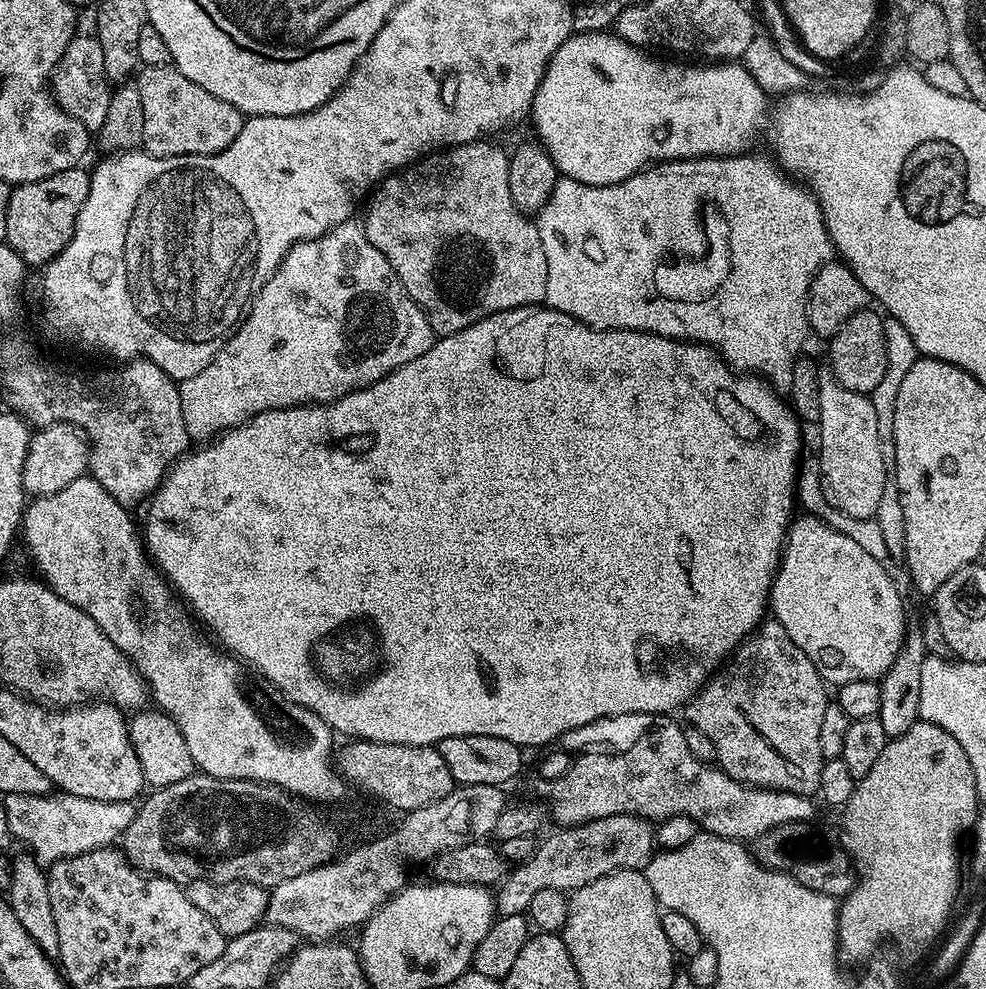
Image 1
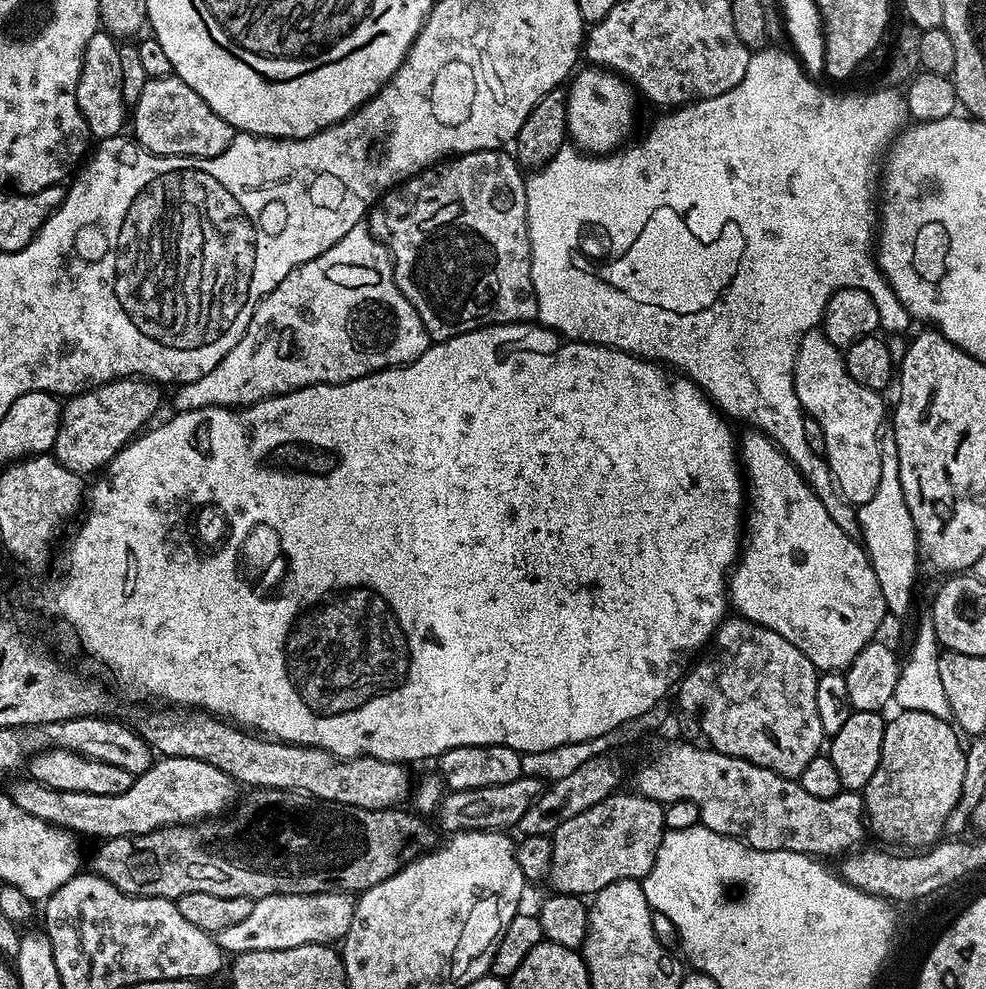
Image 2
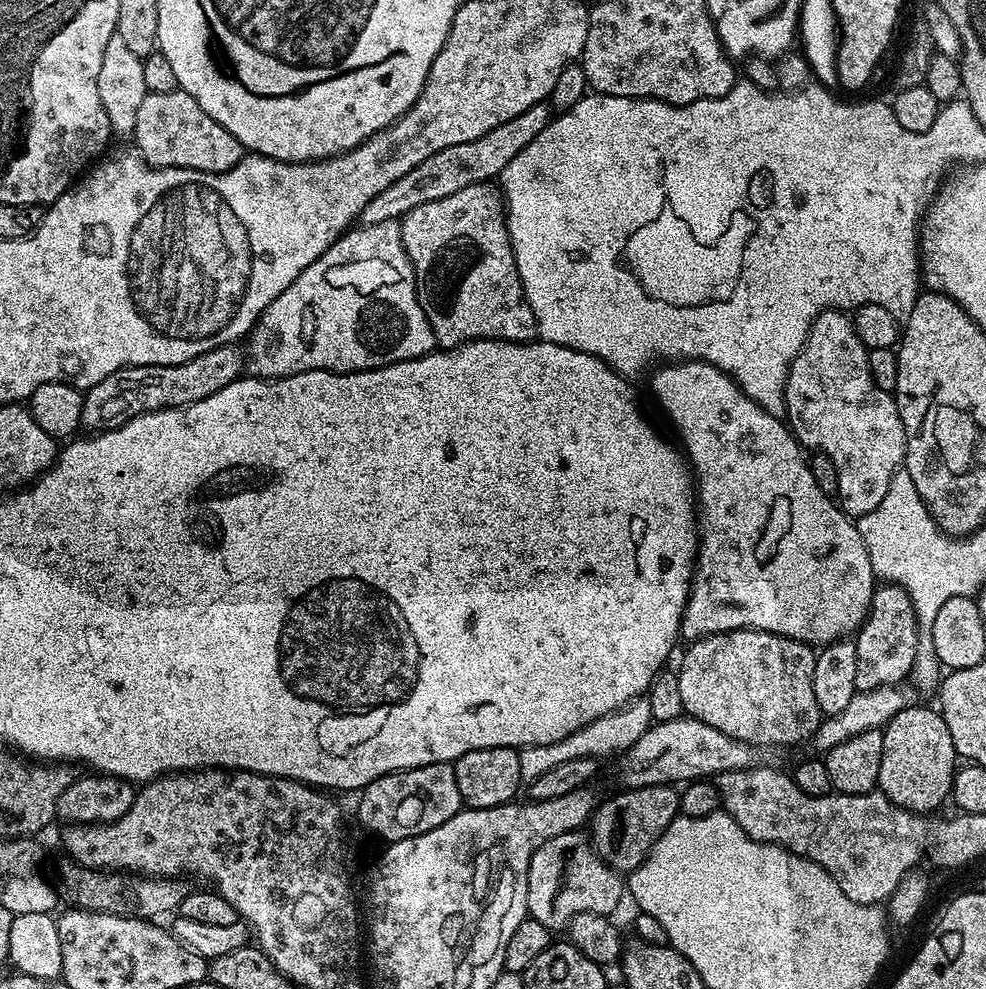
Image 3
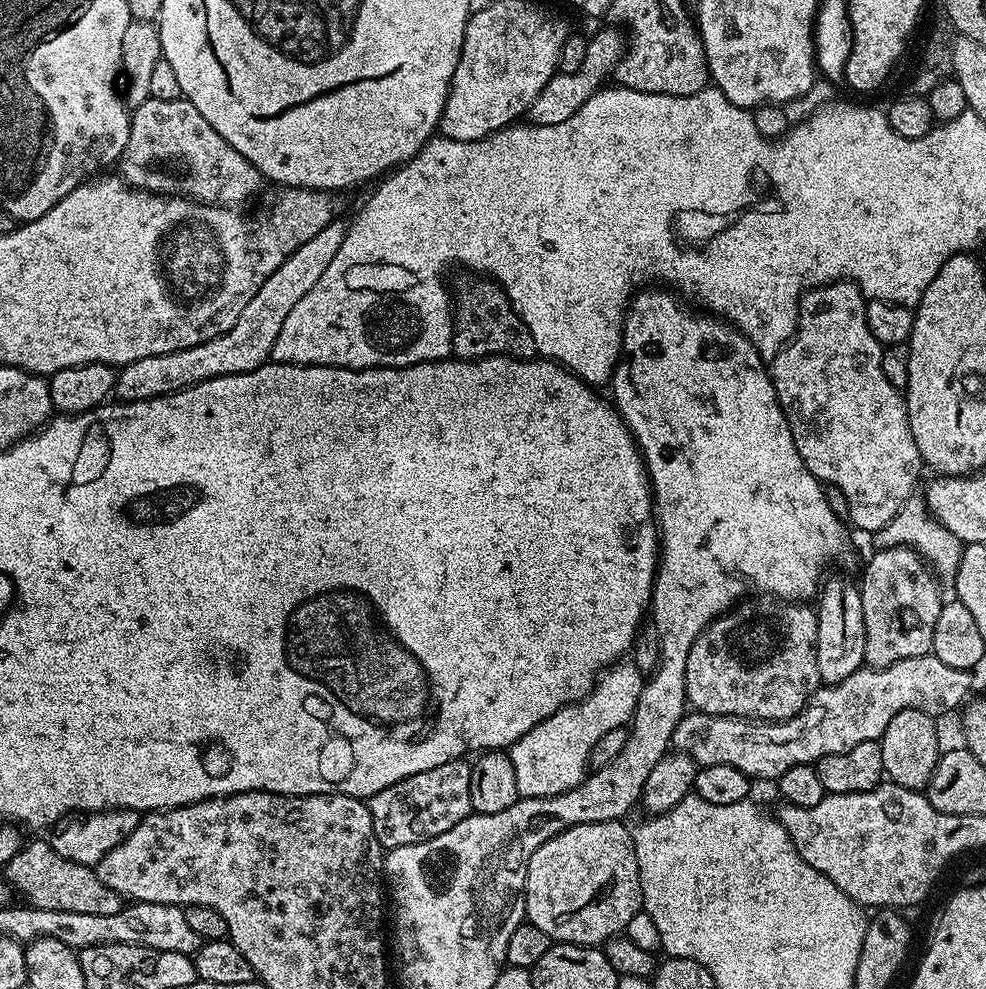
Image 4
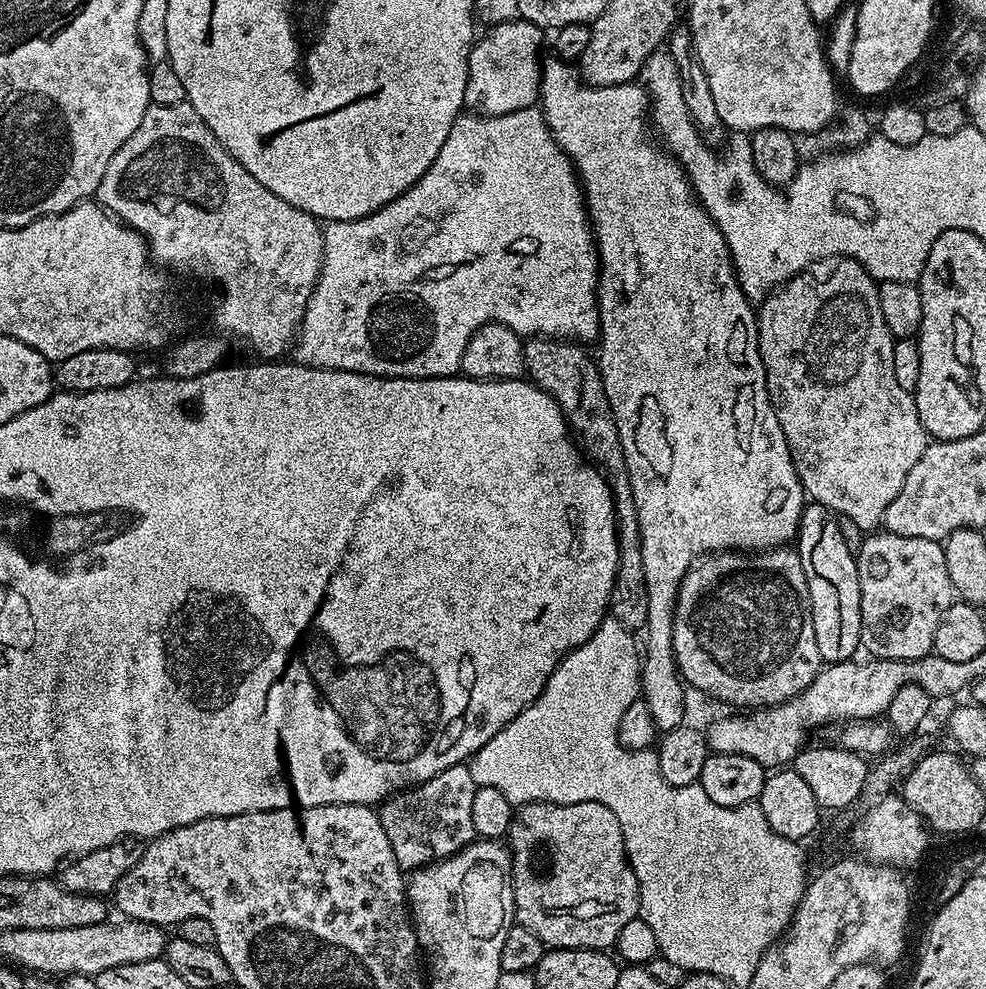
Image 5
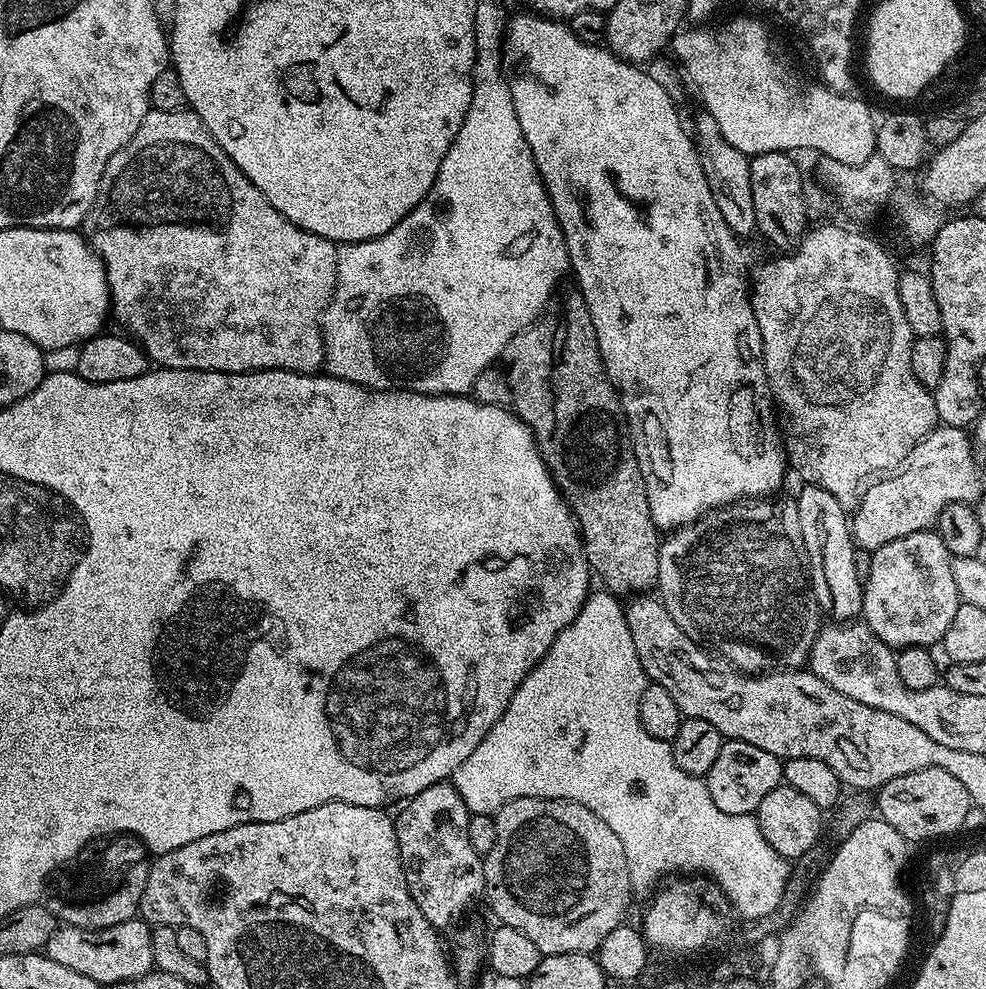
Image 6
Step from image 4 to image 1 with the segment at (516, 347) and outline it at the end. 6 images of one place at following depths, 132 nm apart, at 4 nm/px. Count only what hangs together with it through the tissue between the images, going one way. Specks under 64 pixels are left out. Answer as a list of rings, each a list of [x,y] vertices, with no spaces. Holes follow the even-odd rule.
[[[487,139],[473,140],[470,144],[458,144],[447,150],[434,152],[430,156],[423,157],[401,168],[399,172],[393,172],[376,185],[374,191],[367,197],[368,209],[364,212],[362,227],[366,238],[380,251],[390,262],[394,274],[404,287],[404,293],[424,311],[433,333],[437,337],[458,334],[458,330],[466,330],[466,326],[474,326],[482,318],[490,314],[498,314],[515,308],[525,308],[527,304],[543,305],[546,301],[546,250],[542,250],[542,238],[540,231],[536,229],[535,219],[529,218],[514,206],[514,198],[510,198],[510,178],[508,177],[509,153],[503,152],[496,144],[488,144]]]

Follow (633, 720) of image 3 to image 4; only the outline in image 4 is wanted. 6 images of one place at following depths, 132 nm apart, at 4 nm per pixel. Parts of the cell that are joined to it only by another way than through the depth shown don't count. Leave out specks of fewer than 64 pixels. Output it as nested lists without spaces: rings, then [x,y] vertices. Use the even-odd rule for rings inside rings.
[[[617,662],[612,665],[611,668],[601,672],[599,680],[596,685],[592,687],[592,693],[585,696],[583,700],[579,700],[577,704],[568,704],[565,708],[559,708],[553,716],[546,718],[542,722],[538,722],[538,726],[534,726],[534,730],[530,730],[526,734],[522,734],[522,738],[518,738],[518,742],[514,742],[510,749],[510,759],[512,762],[512,769],[514,770],[514,778],[518,778],[518,790],[520,791],[521,797],[523,798],[550,798],[551,796],[557,796],[562,794],[566,790],[570,790],[574,786],[578,786],[584,780],[586,773],[589,771],[588,767],[588,755],[590,750],[594,746],[594,742],[598,742],[598,738],[602,738],[602,734],[607,734],[609,730],[615,728],[623,728],[629,723],[634,714],[634,710],[638,706],[638,698],[640,692],[644,688],[644,680],[640,672],[632,664],[624,664],[628,662]]]

